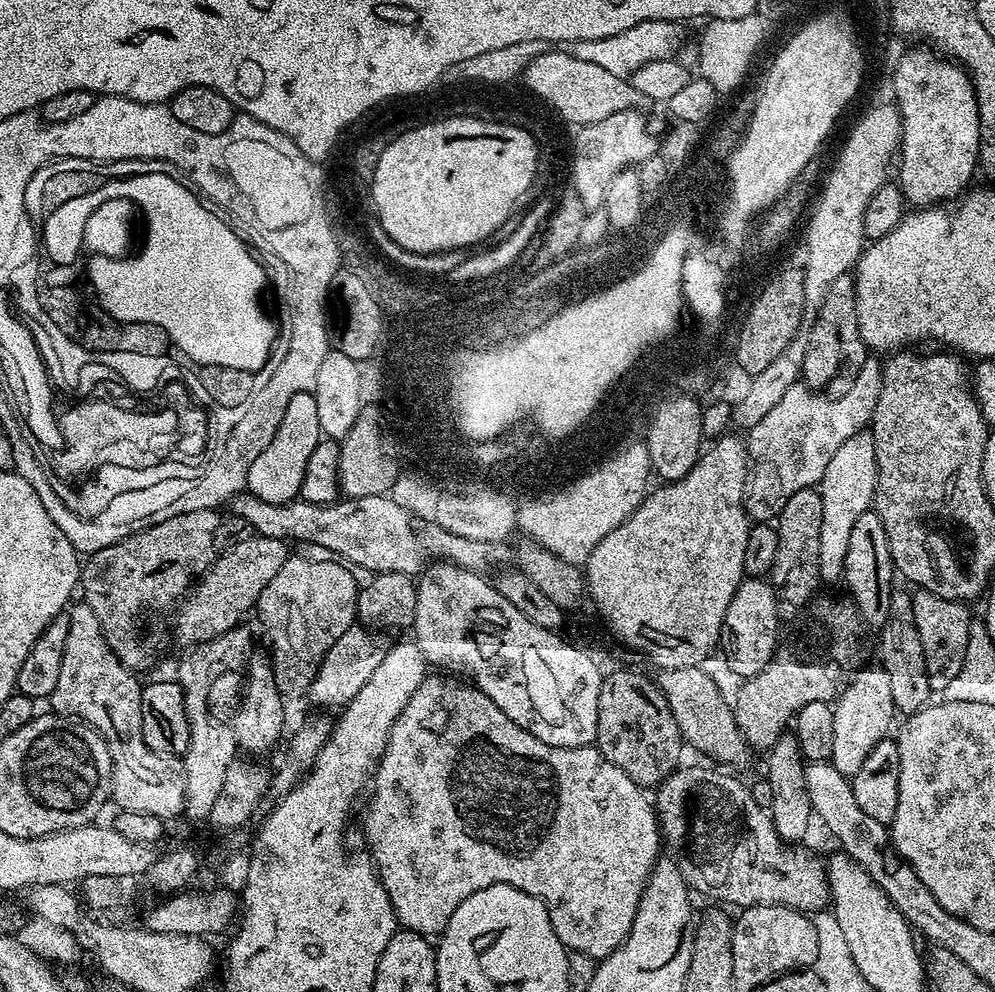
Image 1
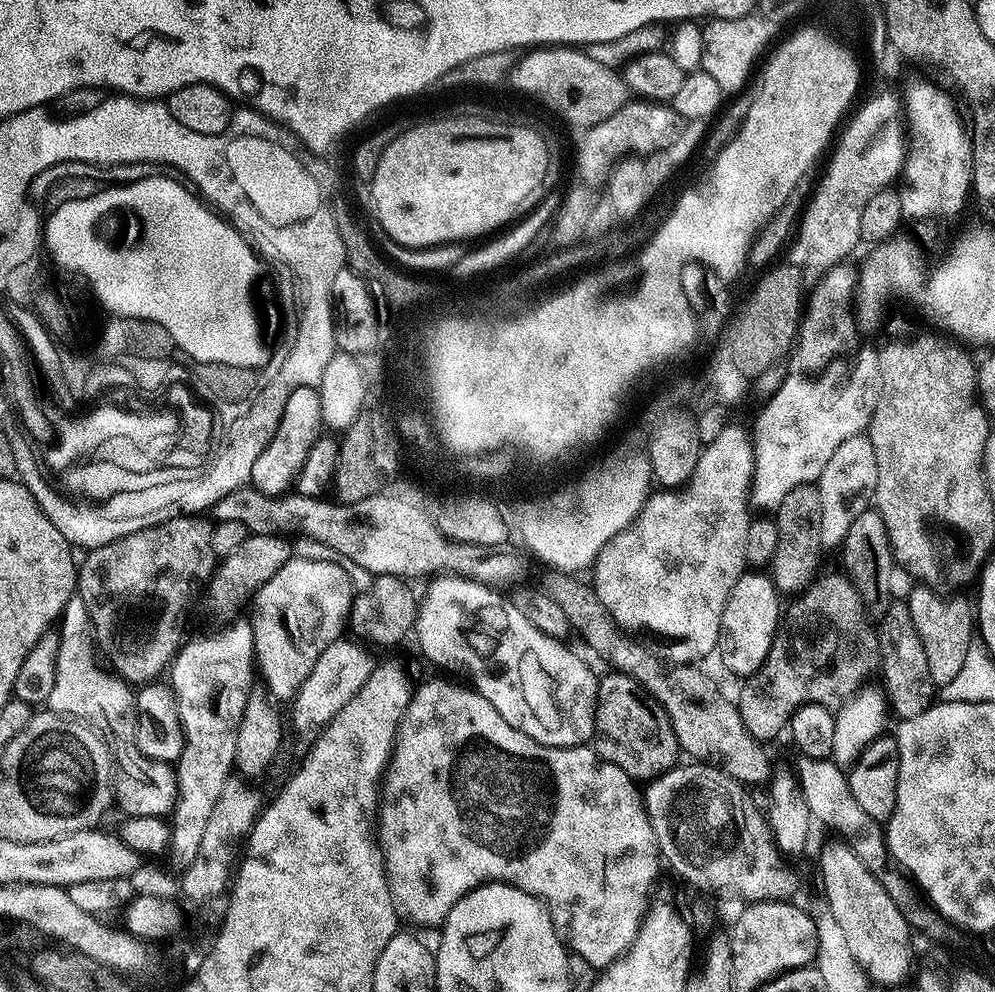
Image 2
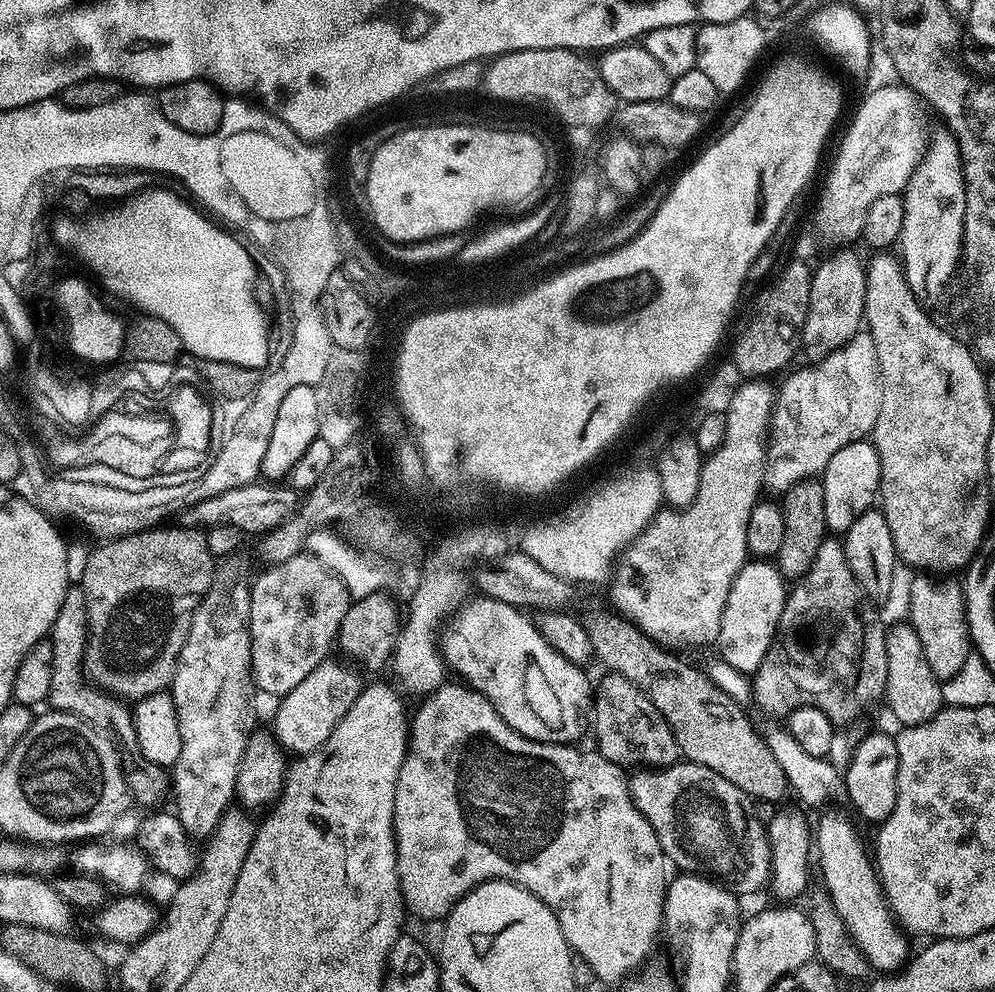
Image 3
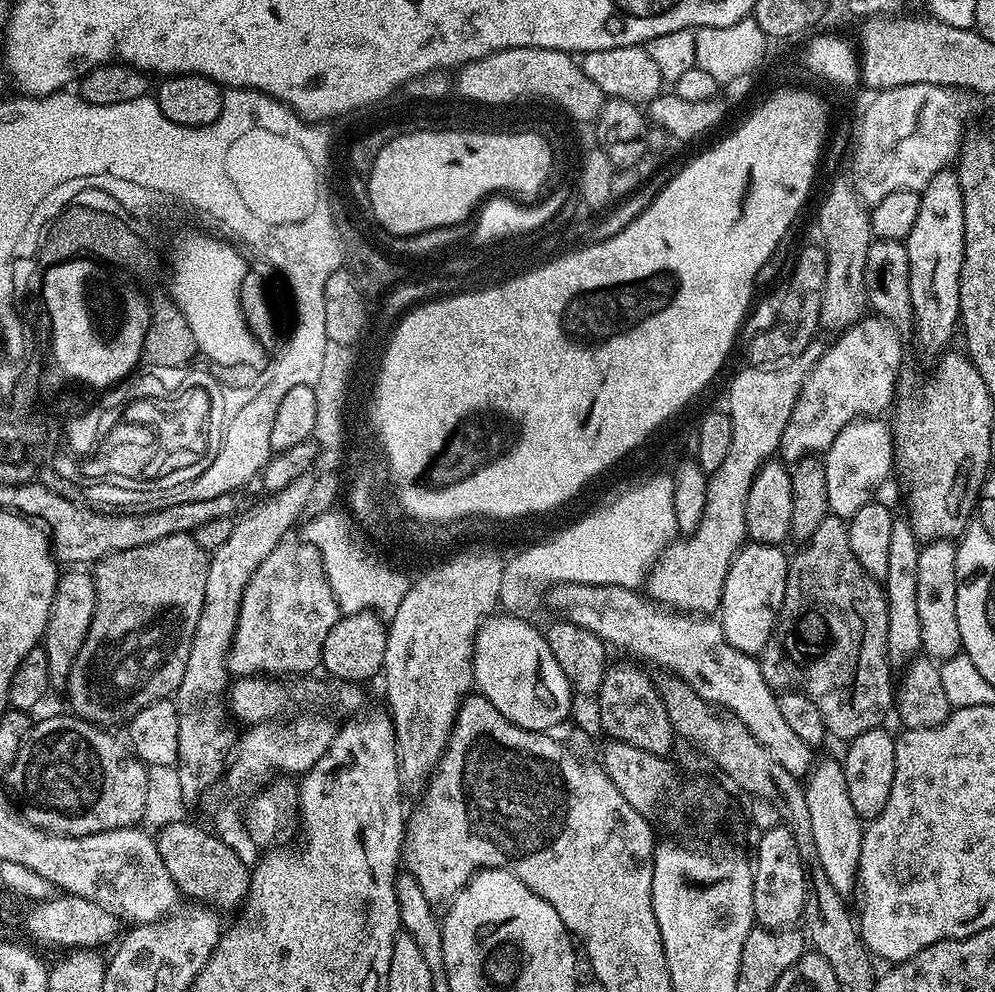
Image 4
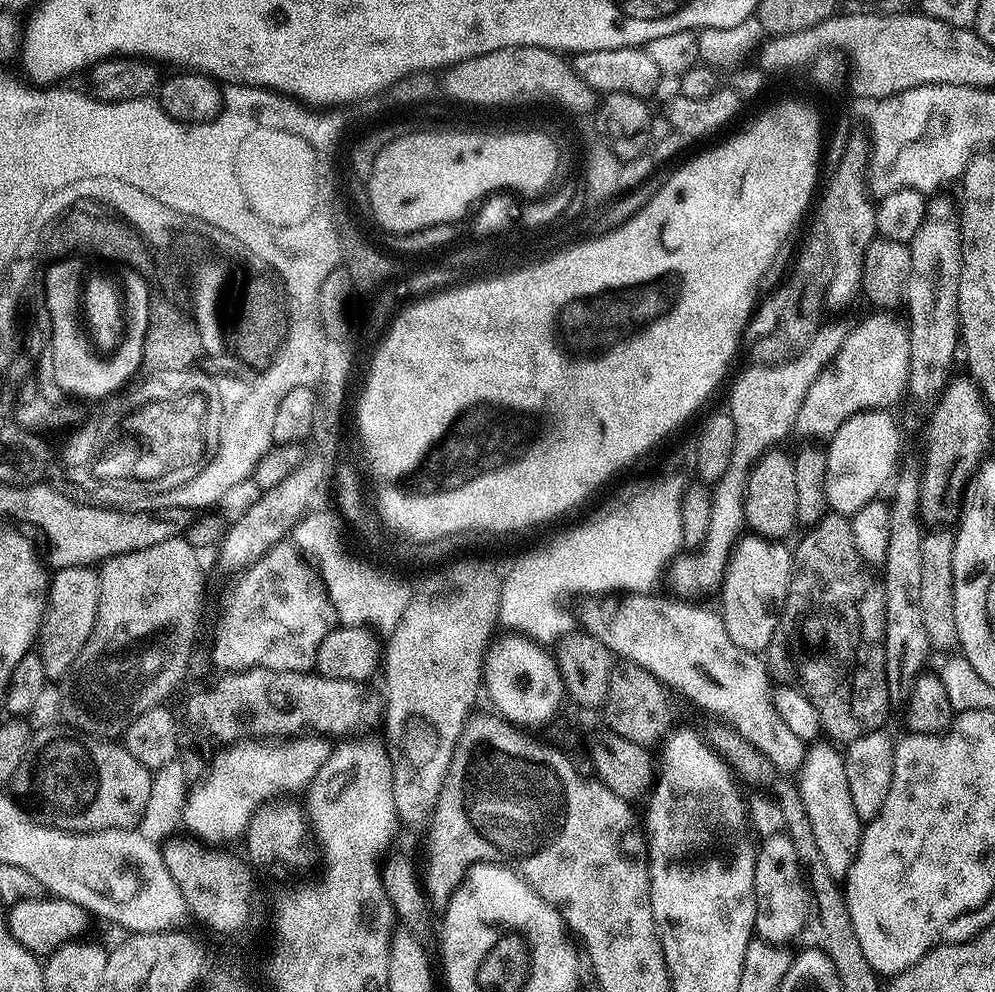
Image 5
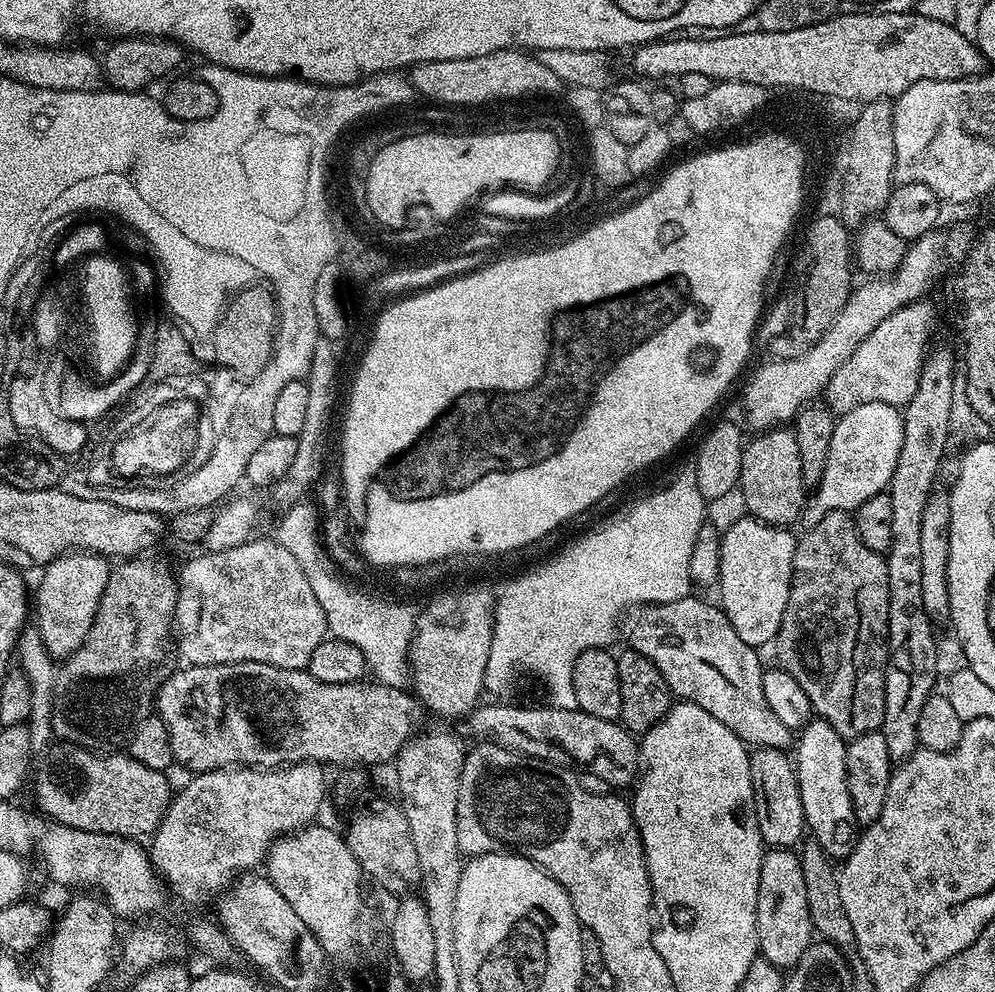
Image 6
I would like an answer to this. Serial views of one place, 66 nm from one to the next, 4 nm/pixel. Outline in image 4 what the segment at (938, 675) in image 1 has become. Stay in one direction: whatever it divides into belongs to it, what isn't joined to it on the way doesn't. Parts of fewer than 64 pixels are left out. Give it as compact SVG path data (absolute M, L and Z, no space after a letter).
M933 538L918 554L918 622L922 626L922 652L936 662L950 660L961 652L956 609L956 544L948 538Z

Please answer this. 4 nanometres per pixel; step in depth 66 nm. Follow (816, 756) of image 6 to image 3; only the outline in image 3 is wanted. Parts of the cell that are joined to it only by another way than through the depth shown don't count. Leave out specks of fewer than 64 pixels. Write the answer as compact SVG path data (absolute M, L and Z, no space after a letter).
M840 812L819 813L820 821L814 824L814 856L820 859L822 882L834 902L834 910L842 914L846 930L860 947L869 965L884 974L891 974L909 959L908 944L896 927L894 917L884 898L884 889L876 874L873 861L864 853L864 846L856 828Z

